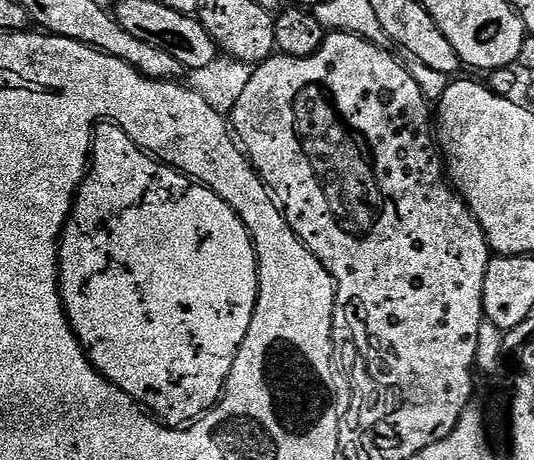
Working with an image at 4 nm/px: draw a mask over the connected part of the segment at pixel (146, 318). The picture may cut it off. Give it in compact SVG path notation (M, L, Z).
M103 120L94 127L87 175L75 193L75 203L71 205L71 214L67 218L63 236L59 239L59 295L63 298L71 331L79 337L87 359L95 365L96 370L158 421L179 428L202 418L223 397L227 377L253 320L259 295L259 259L255 256L255 243L241 216L237 216L237 212L233 212L233 208L229 208L229 204L225 204L217 192L151 157L123 131L122 126Z

